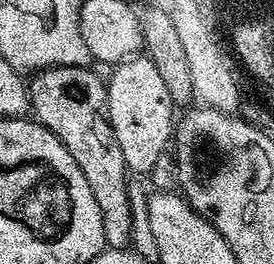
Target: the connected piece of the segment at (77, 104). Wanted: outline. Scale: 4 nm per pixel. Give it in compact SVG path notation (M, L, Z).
M48 66L45 70L36 71L28 79L27 85L32 117L42 126L46 126L64 144L67 152L71 152L75 164L79 164L79 172L87 176L87 184L91 184L95 204L99 204L99 216L103 216L103 236L106 247L128 247L132 236L132 216L128 202L128 188L131 182L123 160L123 148L119 148L119 140L115 140L115 132L109 123L109 92L103 78L100 78L93 68Z

